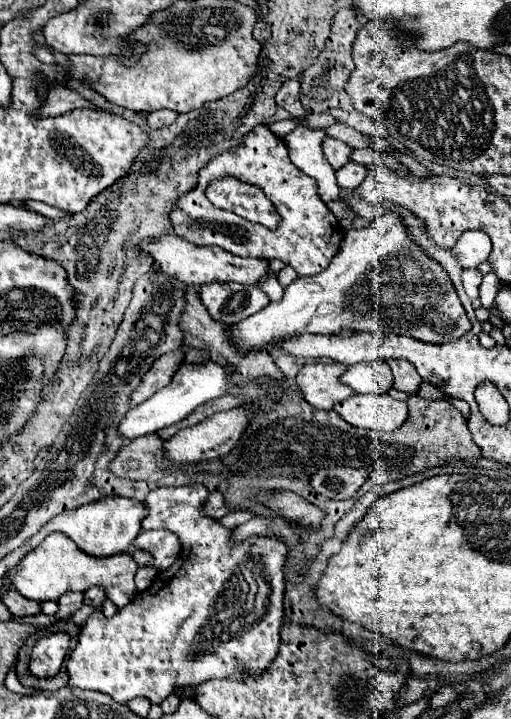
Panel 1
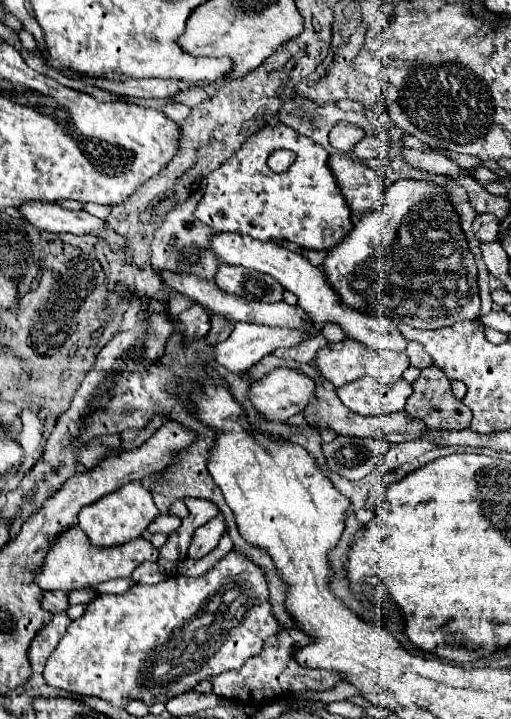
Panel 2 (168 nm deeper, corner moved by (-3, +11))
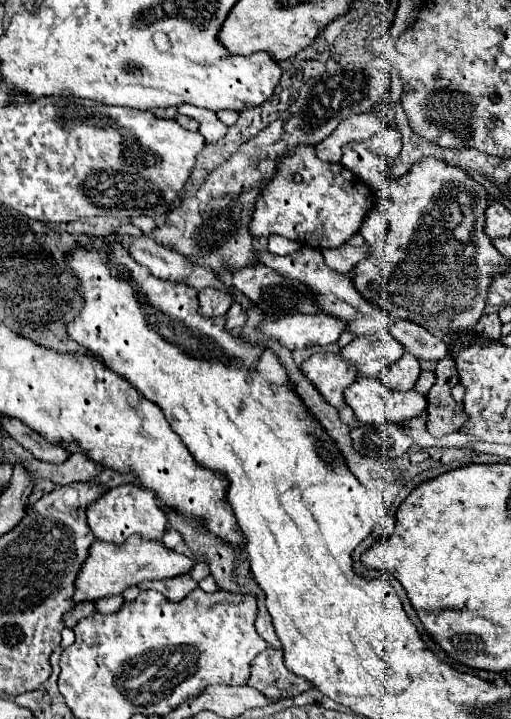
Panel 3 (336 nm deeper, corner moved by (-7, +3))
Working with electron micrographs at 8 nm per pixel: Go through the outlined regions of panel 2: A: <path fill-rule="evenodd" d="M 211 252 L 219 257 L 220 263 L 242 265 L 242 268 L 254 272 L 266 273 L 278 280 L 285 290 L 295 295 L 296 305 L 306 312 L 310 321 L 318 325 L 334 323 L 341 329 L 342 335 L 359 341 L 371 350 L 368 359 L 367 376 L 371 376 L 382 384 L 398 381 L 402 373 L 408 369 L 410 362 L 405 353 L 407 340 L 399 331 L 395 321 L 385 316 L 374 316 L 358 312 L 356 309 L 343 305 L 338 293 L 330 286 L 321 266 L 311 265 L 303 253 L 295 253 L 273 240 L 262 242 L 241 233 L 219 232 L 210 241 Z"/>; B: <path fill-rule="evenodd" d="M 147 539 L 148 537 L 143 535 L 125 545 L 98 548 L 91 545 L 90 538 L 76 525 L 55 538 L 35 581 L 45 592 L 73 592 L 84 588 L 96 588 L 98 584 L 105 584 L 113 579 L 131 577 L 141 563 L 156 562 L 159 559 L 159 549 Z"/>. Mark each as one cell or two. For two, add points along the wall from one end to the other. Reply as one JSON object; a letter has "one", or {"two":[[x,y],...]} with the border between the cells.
{"A":{"two":[[372,351],[374,349],[392,349],[404,352]]},"B":"one"}

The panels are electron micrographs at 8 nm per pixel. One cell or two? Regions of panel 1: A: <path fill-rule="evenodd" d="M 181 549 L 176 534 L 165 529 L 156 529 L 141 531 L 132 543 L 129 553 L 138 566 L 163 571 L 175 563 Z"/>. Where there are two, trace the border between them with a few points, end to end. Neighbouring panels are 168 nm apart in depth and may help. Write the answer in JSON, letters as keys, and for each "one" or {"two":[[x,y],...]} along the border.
{"A":{"two":[[132,545],[146,549],[150,553],[152,558],[150,566]]}}

